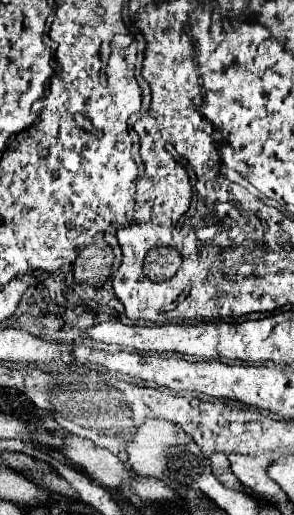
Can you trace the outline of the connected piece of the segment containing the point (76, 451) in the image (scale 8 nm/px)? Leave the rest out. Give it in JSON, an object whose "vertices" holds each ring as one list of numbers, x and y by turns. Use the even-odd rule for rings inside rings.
{"vertices":[[79,436,65,438,63,452,75,466,83,468,91,480,107,490,121,490,123,482,133,476,133,472,125,468,125,464,115,454]]}

